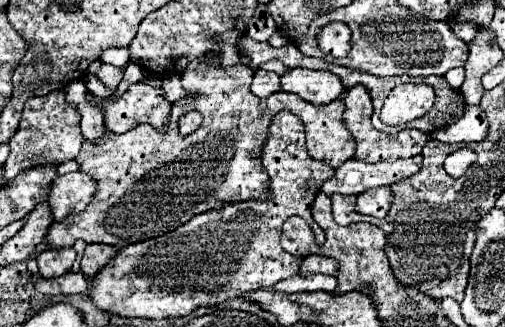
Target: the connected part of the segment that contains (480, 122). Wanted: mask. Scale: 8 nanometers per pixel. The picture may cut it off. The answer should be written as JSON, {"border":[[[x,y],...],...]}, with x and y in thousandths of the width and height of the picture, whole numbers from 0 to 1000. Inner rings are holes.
{"border":[[[947,321],[923,327],[923,346],[911,370],[859,401],[859,425],[875,437],[915,437],[915,431],[954,431],[966,407],[966,370],[962,352]]]}

